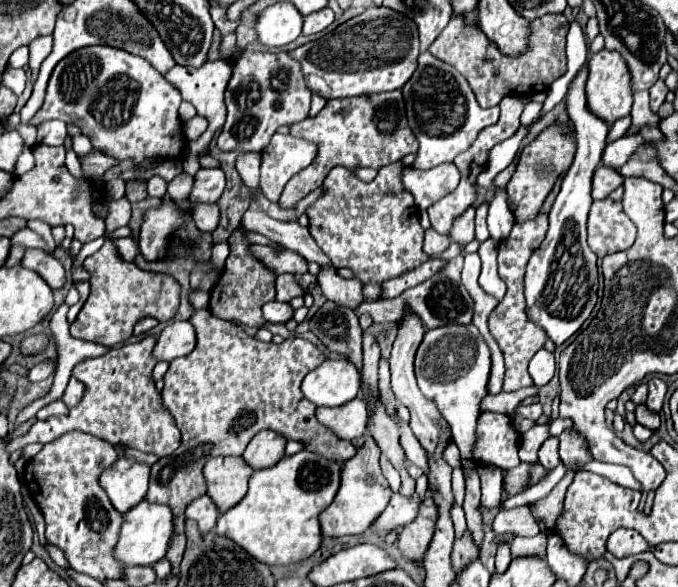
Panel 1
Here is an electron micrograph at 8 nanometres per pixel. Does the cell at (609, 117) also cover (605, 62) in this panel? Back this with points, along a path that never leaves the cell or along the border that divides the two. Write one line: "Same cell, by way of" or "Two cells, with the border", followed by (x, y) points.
Same cell, by way of (605, 108), (600, 89)

